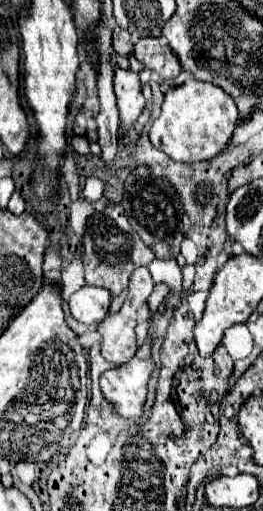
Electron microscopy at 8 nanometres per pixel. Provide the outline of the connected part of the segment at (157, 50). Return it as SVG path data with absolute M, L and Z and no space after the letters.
M163 36L159 38L141 38L135 44L135 58L143 62L149 70L159 74L165 80L177 78L181 72L181 64L177 54L171 52L167 40Z

